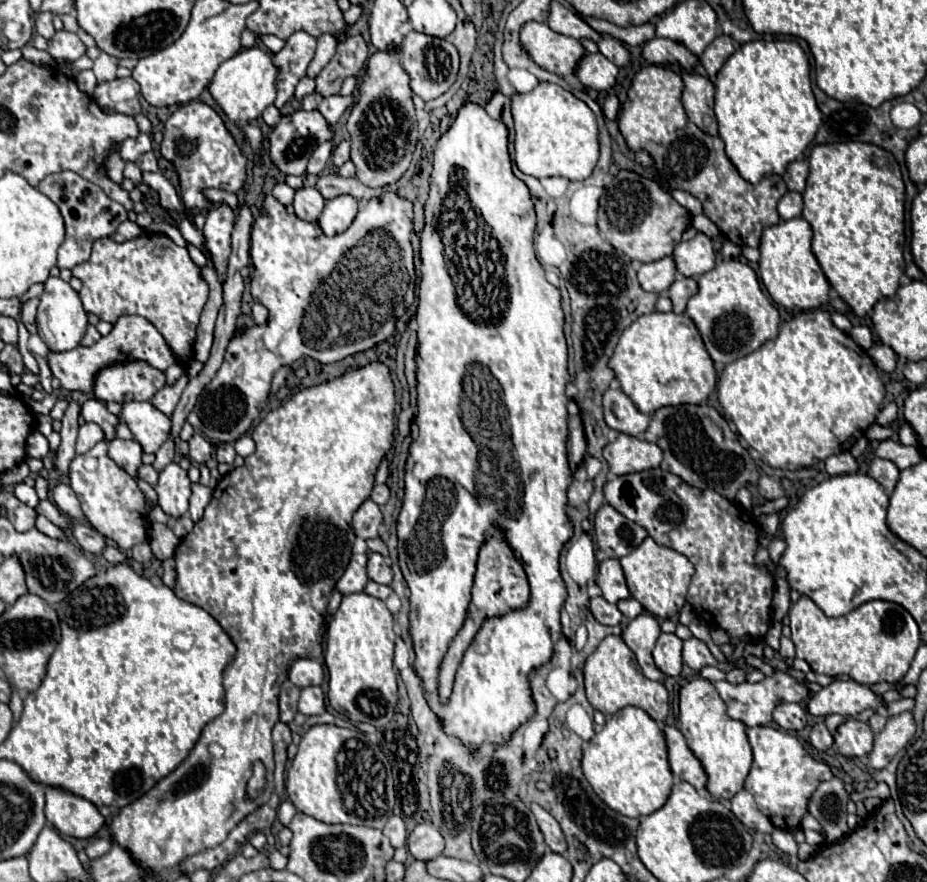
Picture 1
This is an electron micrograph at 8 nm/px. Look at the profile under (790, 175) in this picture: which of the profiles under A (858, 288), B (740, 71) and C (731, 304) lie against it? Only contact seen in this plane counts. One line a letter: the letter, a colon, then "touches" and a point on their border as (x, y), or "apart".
A: touches (807, 176)
B: touches (790, 163)
C: apart

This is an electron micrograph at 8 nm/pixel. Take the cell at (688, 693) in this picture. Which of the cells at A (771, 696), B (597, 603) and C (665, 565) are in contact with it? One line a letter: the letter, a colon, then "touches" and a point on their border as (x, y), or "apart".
A: touches (726, 708)
B: apart
C: apart

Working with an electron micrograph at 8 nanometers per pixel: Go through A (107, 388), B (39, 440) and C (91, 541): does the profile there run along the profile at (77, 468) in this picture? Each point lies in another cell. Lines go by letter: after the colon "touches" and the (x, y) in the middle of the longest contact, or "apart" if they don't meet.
A: apart
B: apart
C: touches (98, 531)

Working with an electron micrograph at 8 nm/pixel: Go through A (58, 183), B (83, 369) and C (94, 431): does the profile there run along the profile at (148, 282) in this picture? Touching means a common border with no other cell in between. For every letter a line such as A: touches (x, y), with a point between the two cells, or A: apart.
A: touches (91, 251)
B: touches (155, 327)
C: apart

